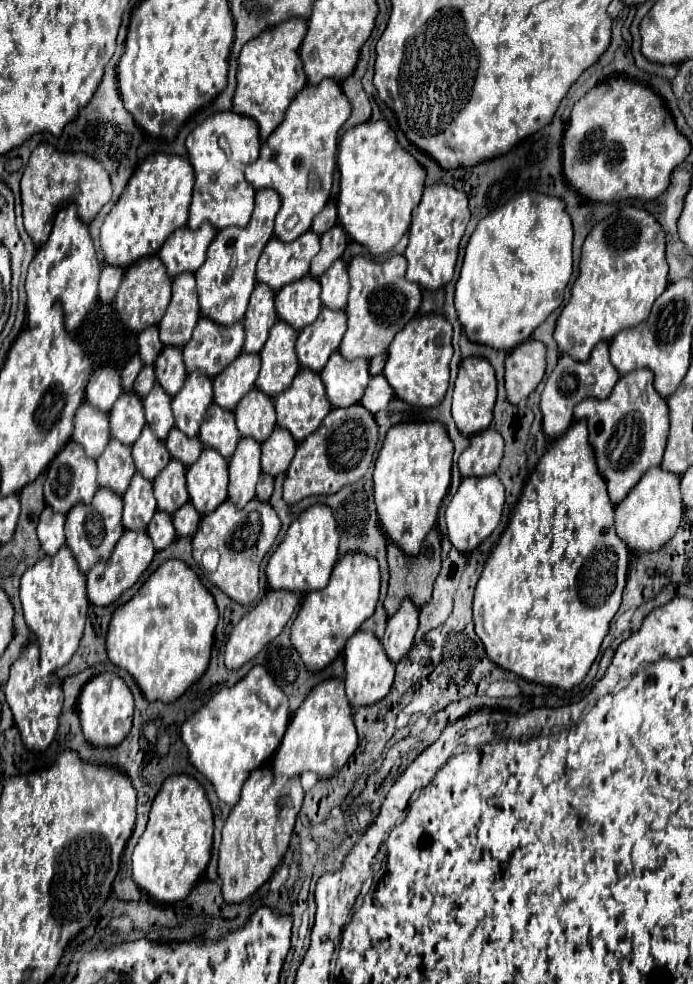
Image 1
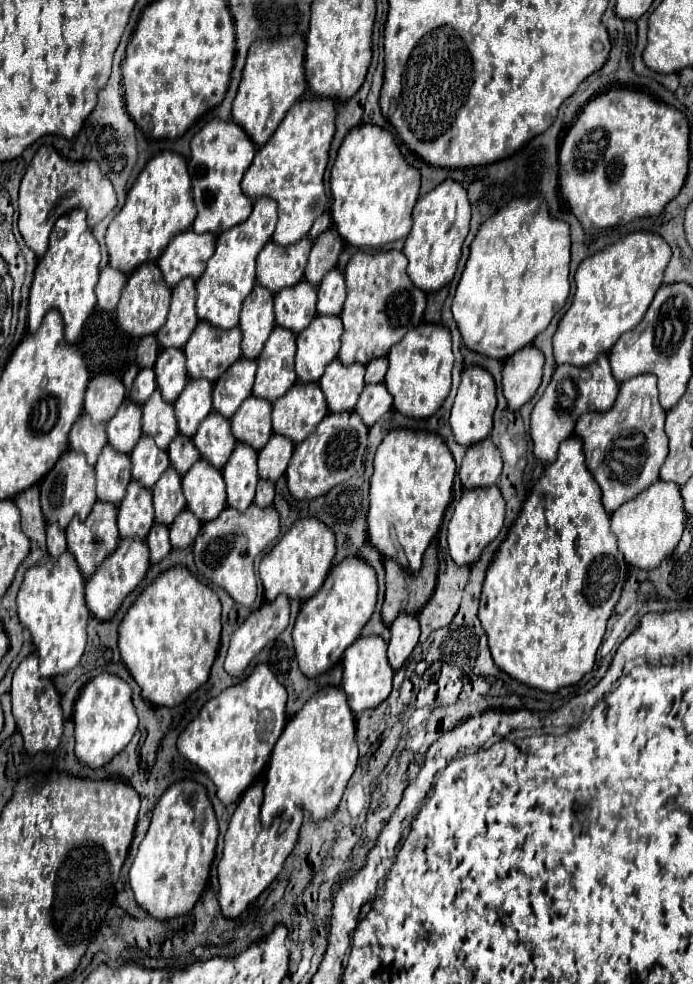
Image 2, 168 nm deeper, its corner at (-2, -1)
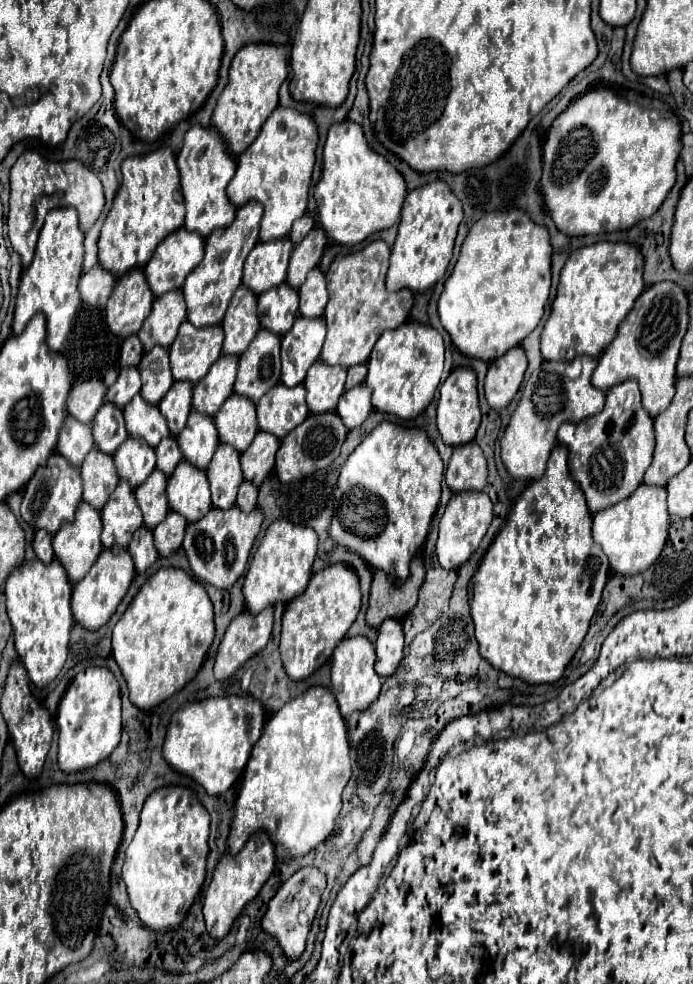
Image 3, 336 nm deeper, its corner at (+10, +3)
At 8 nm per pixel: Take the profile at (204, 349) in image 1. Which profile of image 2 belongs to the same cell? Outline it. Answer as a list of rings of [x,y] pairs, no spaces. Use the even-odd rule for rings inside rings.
[[[199,321],[183,351],[189,377],[217,381],[241,357],[241,331],[239,327],[225,331]]]

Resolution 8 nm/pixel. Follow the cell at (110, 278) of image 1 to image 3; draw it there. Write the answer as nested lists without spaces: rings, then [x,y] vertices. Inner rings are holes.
[[[95,265],[89,273],[83,273],[79,279],[79,293],[83,303],[91,307],[99,307],[99,309],[105,307],[109,293],[113,291],[113,285],[115,285],[113,273]]]

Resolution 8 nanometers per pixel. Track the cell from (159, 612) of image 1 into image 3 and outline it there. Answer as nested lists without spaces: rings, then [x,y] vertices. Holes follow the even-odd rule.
[[[159,569],[147,583],[139,589],[133,603],[127,607],[123,617],[117,621],[113,629],[113,659],[117,661],[127,687],[129,699],[141,711],[149,711],[169,699],[173,693],[183,689],[191,679],[195,679],[197,671],[201,669],[205,655],[215,637],[215,623],[213,623],[213,605],[197,581],[193,581],[183,569]]]

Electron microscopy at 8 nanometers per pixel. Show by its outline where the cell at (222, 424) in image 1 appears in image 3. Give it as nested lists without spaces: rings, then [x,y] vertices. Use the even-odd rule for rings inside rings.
[[[193,409],[189,413],[189,421],[185,429],[177,435],[177,443],[185,461],[195,465],[197,469],[207,469],[219,445],[219,435],[213,425],[213,419]]]

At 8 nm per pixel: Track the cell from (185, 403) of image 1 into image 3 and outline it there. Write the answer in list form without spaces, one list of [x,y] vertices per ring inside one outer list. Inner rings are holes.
[[[175,381],[159,403],[159,409],[161,409],[163,417],[167,419],[167,425],[169,425],[169,431],[173,437],[177,437],[181,433],[181,429],[185,427],[187,415],[191,411],[191,391],[193,391],[191,383]]]

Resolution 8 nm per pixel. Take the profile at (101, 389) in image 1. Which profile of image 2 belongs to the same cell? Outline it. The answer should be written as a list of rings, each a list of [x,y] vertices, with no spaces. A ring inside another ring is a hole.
[[[97,375],[87,385],[85,413],[89,413],[93,417],[93,421],[107,423],[113,417],[113,413],[119,409],[119,405],[123,403],[123,399],[125,399],[125,387],[123,387],[123,383],[117,377],[113,377],[113,375]]]

